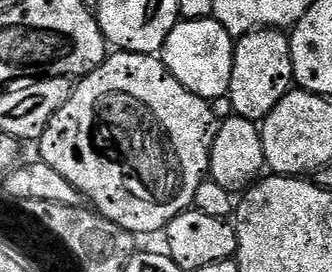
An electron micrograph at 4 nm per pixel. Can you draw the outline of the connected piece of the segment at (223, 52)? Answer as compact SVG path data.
M215 18L181 20L164 42L160 60L180 84L211 101L227 95L233 76L234 37Z

